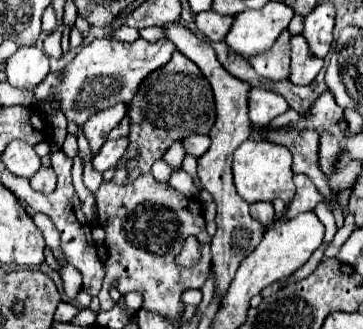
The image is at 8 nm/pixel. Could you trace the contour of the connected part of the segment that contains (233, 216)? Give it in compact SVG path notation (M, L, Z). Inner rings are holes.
M172 23L172 25L166 25L166 37L176 45L176 49L182 55L186 55L190 61L194 61L200 67L200 71L210 81L212 91L214 91L216 121L208 133L212 139L212 145L208 149L208 153L204 153L204 157L198 159L198 179L202 181L204 189L212 193L212 197L218 205L218 213L216 213L218 231L212 237L212 271L214 271L216 295L222 301L228 293L228 287L234 279L234 273L236 273L240 261L250 251L256 249L256 245L262 241L262 235L264 235L264 225L260 221L252 219L252 215L248 211L248 203L236 193L236 185L232 179L232 155L238 149L238 145L242 145L252 135L252 121L248 117L248 95L250 95L252 87L250 87L250 83L230 75L216 59L216 53L210 47L210 43L206 43L202 37L194 35L190 29L180 27L178 23Z

